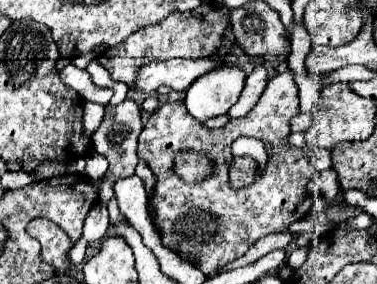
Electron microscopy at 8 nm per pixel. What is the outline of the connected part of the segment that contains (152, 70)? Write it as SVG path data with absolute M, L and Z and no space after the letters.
M209 58L199 60L157 60L145 64L137 70L135 90L139 92L155 92L159 86L169 86L173 90L187 90L199 76L213 70L219 62Z

